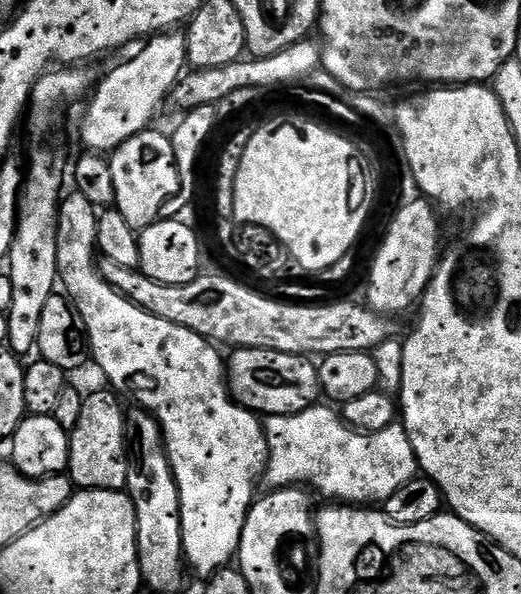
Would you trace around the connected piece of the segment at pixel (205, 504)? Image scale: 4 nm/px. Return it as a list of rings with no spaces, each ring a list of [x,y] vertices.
[[[77,190],[71,191],[71,196],[67,200],[65,197],[61,201],[58,210],[58,233],[56,234],[58,279],[61,287],[63,289],[66,287],[64,289],[65,295],[70,303],[77,308],[78,316],[84,322],[86,337],[90,339],[90,355],[100,366],[100,370],[104,370],[107,385],[119,397],[125,398],[127,401],[130,399],[134,403],[131,405],[137,406],[141,411],[149,412],[150,415],[157,418],[158,424],[162,427],[162,439],[166,442],[166,457],[170,463],[170,469],[174,475],[174,481],[178,487],[178,497],[180,498],[178,513],[182,523],[182,555],[188,568],[191,568],[196,575],[202,576],[201,578],[209,578],[215,572],[220,571],[221,568],[227,567],[237,557],[246,514],[250,511],[250,506],[256,499],[256,493],[259,491],[259,489],[257,490],[258,484],[260,488],[260,481],[263,479],[266,470],[266,459],[270,457],[268,442],[266,441],[266,430],[263,421],[255,413],[234,401],[234,397],[231,396],[230,389],[226,383],[224,356],[218,353],[221,351],[211,341],[205,340],[203,336],[188,330],[184,326],[176,326],[176,322],[164,322],[164,318],[156,318],[156,314],[148,314],[144,310],[140,310],[140,306],[136,306],[128,298],[121,296],[115,288],[108,286],[108,282],[104,282],[104,278],[98,269],[99,257],[96,255],[98,247],[98,217],[99,213],[96,211],[94,204],[88,202],[88,198],[84,198],[84,194]]]

